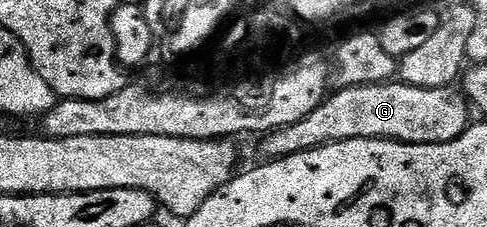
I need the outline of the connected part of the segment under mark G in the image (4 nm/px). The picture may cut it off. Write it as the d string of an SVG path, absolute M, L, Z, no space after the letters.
M386 82L383 84L364 84L354 88L342 88L334 91L307 118L285 128L275 128L260 137L261 152L266 161L276 162L294 156L296 152L310 152L320 148L322 144L334 144L340 140L401 140L405 144L442 144L458 140L471 123L469 117L470 105L466 97L456 87L448 88L420 88L400 82Z

